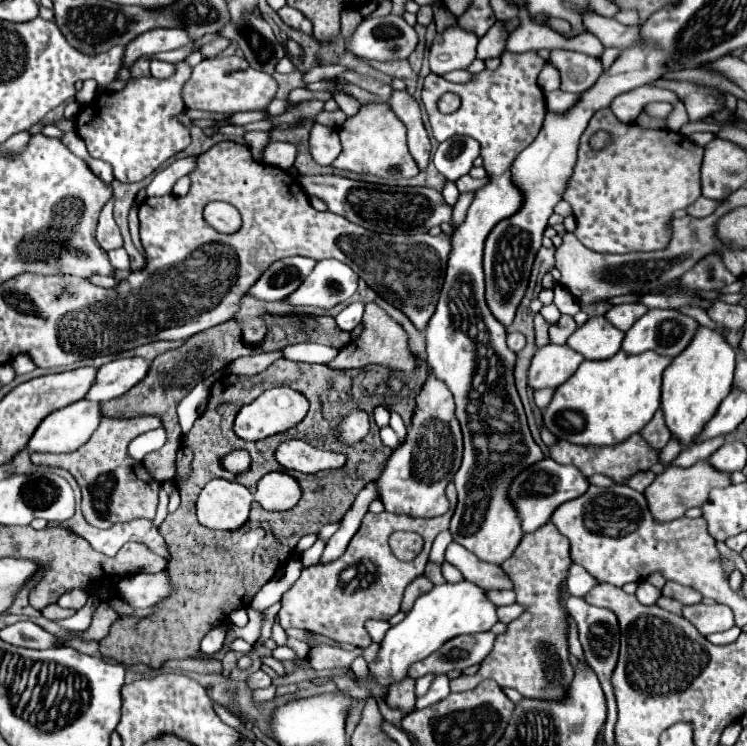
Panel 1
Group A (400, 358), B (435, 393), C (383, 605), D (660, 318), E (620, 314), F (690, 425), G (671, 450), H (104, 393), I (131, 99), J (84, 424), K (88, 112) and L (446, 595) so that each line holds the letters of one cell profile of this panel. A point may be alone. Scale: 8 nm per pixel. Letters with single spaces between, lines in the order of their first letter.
A
B
C
D
E
F
G
H
I K
J
L

